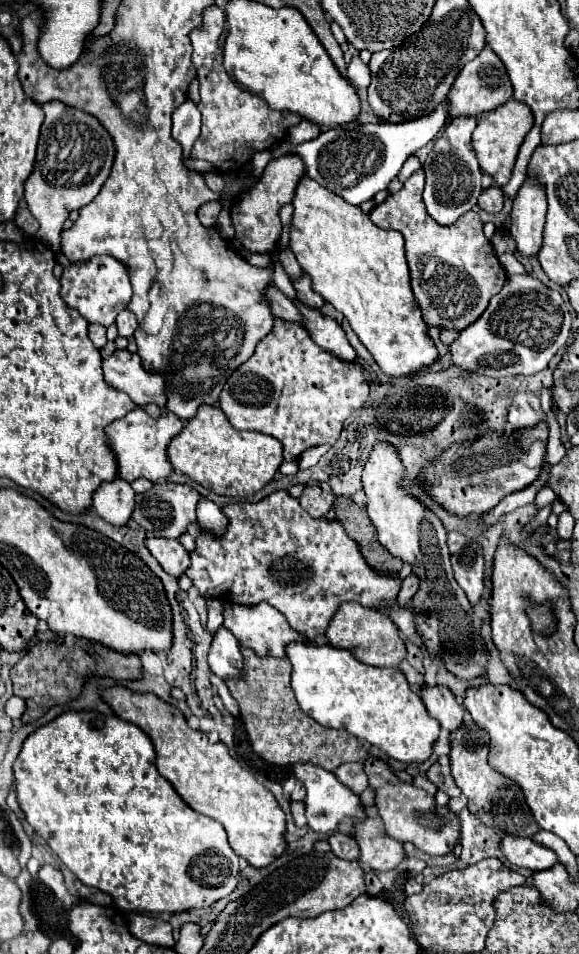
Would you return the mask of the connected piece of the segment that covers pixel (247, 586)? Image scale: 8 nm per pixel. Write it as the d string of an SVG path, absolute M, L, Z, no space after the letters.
M288 490L272 492L270 496L262 498L260 502L246 502L246 504L224 504L224 516L228 518L228 528L222 536L214 536L210 532L200 530L196 536L196 548L190 554L190 568L186 576L194 582L200 596L204 598L220 598L234 604L258 604L268 602L270 606L278 608L288 624L304 634L310 642L318 636L326 634L326 628L338 608L346 602L358 602L366 608L382 610L382 608L406 608L414 614L410 604L398 602L398 592L402 588L402 578L394 574L378 574L366 566L358 544L342 530L338 520L310 518L306 510L300 506L298 498L292 498Z

